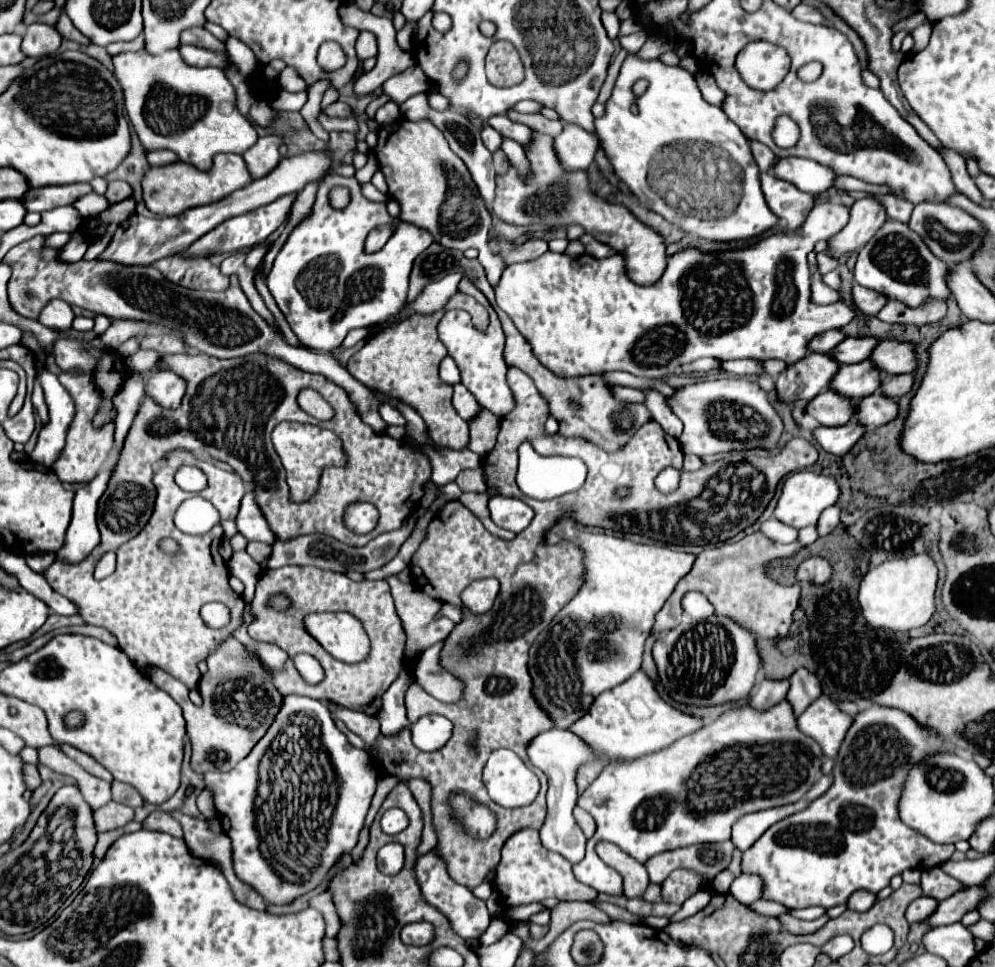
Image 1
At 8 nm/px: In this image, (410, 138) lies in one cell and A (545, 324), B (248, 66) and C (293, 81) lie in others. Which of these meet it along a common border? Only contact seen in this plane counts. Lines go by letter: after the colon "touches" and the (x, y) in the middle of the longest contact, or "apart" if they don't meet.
A: touches (500, 276)
B: apart
C: apart

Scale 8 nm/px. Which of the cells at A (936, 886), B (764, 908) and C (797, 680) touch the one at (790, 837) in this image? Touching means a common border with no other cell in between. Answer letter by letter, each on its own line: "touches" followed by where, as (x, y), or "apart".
A: touches (930, 867)
B: touches (778, 902)
C: apart

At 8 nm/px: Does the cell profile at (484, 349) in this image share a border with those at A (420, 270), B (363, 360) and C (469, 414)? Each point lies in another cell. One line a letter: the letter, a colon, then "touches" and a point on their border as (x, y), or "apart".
A: touches (479, 289)
B: touches (479, 303)
C: touches (471, 394)

